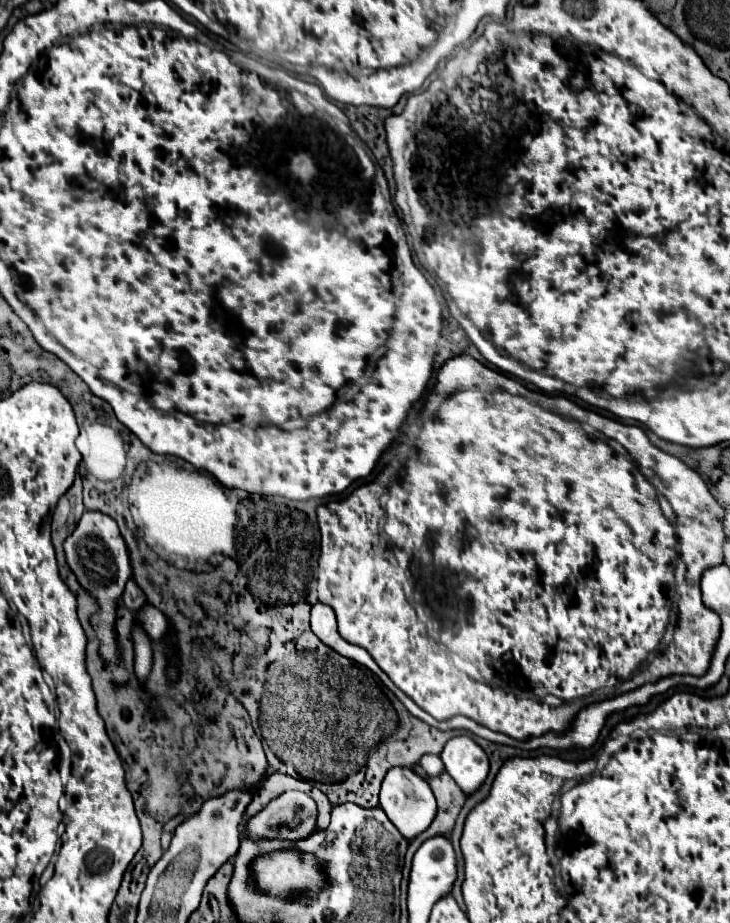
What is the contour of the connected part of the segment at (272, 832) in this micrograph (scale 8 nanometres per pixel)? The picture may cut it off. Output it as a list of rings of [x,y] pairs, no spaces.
[[[289,790],[271,800],[267,808],[249,820],[247,836],[301,840],[315,830],[315,818],[315,802],[303,792]]]

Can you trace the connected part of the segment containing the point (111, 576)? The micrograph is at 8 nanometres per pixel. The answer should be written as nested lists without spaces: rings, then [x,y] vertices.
[[[85,510],[75,532],[65,540],[65,554],[67,554],[67,564],[75,572],[75,576],[79,578],[81,586],[99,598],[101,612],[95,614],[93,626],[95,626],[95,632],[99,634],[99,640],[103,644],[101,656],[107,660],[107,664],[113,664],[113,678],[115,678],[115,682],[121,684],[127,680],[127,672],[123,668],[119,668],[117,640],[115,640],[115,632],[113,632],[113,614],[115,614],[117,600],[123,594],[125,582],[131,576],[131,564],[129,564],[127,546],[119,534],[117,522],[103,512]]]

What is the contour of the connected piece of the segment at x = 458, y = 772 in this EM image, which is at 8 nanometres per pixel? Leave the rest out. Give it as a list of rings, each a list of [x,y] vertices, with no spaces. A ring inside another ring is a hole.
[[[469,736],[451,738],[439,756],[447,774],[451,774],[451,778],[461,786],[465,794],[475,792],[489,772],[487,754]]]

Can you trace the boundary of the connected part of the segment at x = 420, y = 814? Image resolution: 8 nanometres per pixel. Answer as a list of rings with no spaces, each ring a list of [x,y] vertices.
[[[397,766],[391,768],[381,784],[381,794],[379,794],[379,806],[385,810],[385,814],[389,816],[389,820],[399,828],[399,832],[411,840],[417,834],[421,834],[431,820],[435,818],[435,796],[433,790],[429,786],[429,782],[425,778],[421,778],[413,768],[405,768],[405,766]]]

